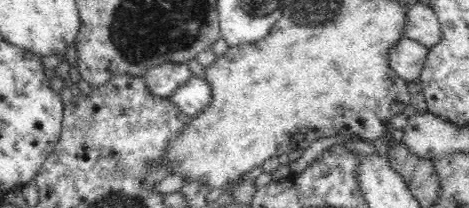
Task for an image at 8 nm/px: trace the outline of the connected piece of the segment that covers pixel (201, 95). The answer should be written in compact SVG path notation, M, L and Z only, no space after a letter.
M192 76L187 83L181 86L169 99L188 116L197 117L212 103L211 87L204 79Z

